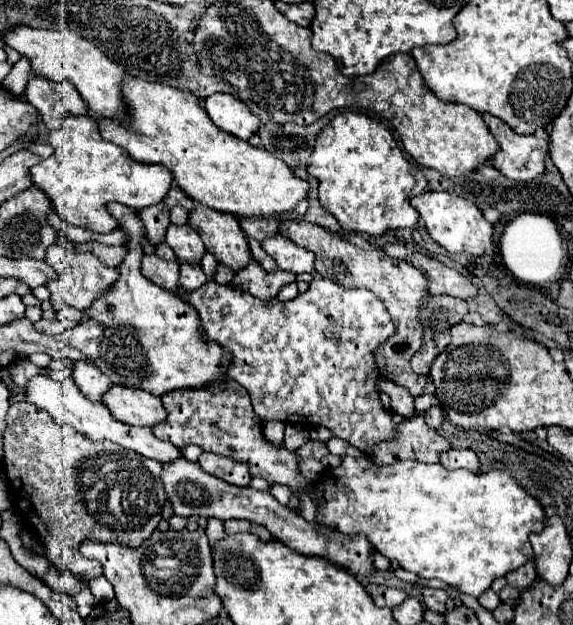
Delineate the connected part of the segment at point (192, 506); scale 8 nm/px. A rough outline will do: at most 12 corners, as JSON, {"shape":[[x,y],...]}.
{"shape":[[180,456],[162,466],[174,514],[244,518],[308,556],[372,576],[364,534],[342,534]]}

